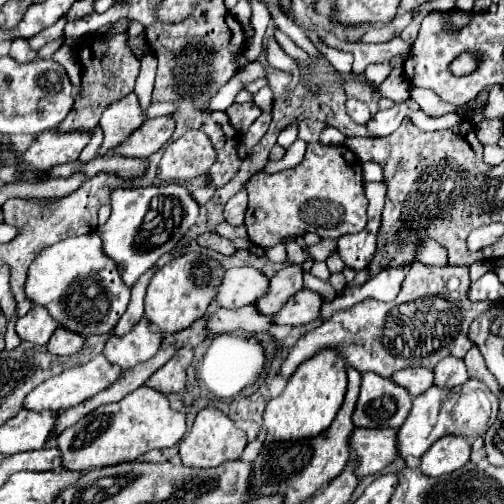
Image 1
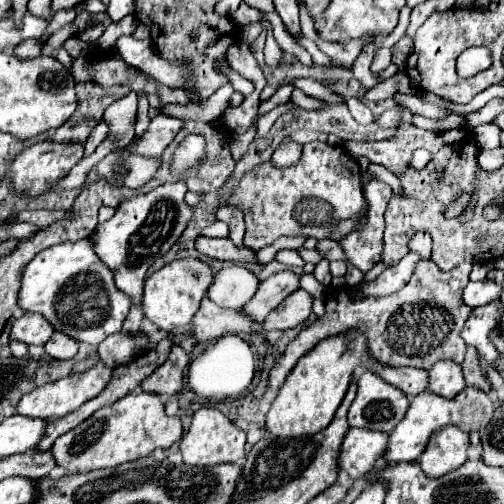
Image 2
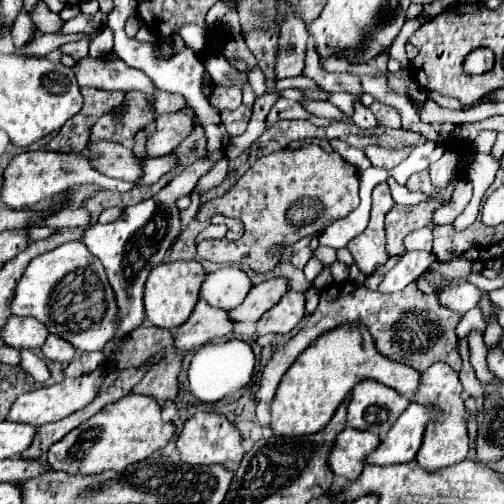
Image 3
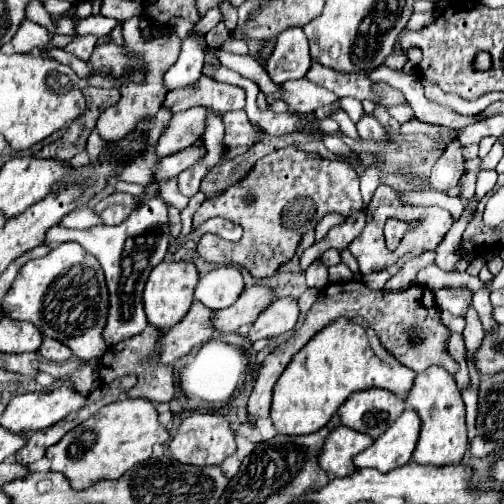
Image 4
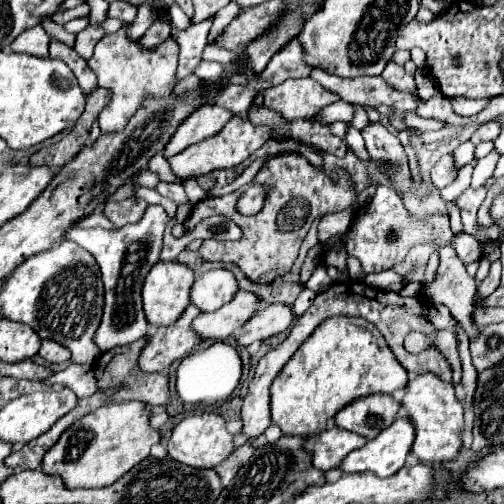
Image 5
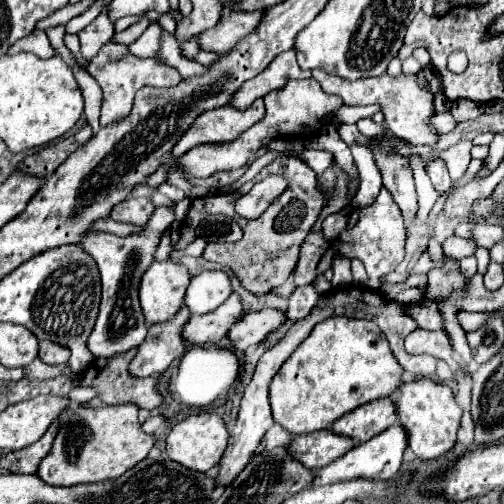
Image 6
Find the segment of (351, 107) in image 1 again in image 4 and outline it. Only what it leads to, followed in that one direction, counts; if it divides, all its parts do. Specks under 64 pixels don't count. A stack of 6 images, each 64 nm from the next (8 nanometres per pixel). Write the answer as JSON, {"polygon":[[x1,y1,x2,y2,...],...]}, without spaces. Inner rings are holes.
{"polygon":[[364,114,364,116,358,120,356,128,358,128,358,134,360,134,362,138,374,138,374,140,386,140,386,138,388,138,386,132,384,132,384,128,382,128,382,126,378,124,378,120,376,120,374,116,370,116,370,114]]}

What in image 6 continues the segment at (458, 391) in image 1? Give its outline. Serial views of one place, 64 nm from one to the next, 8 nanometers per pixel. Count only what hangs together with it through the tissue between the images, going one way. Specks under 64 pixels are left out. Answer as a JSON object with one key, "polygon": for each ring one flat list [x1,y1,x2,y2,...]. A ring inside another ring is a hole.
{"polygon":[[396,424,396,426,388,428,388,430,384,430,380,436,374,436,372,440,368,440,364,444,356,444,350,452,346,452,342,458,332,462,328,468,318,470,314,484,324,486,324,484,334,484,334,482,352,480,352,478,390,480,390,478,394,478,398,474,406,448,408,448,408,432,404,432,404,428,400,428,400,424]]}

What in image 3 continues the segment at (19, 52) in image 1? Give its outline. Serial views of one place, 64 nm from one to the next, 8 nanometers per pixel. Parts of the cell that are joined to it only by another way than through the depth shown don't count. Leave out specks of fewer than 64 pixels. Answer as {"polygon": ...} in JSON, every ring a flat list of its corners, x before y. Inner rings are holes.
{"polygon":[[83,33,71,35,36,34,36,36,22,48,22,54,26,54,26,56,46,56,46,54,50,54,52,50,60,48,64,42,79,41,84,38,92,40,96,36,97,34,88,35]]}

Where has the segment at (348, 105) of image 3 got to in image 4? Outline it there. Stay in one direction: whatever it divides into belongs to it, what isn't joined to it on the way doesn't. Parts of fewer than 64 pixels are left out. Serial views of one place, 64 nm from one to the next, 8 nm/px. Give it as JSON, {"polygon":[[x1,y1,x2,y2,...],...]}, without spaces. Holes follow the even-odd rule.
{"polygon":[[338,98,338,102,340,102,342,110,350,116,352,122,358,122,360,120,360,116,362,116,364,110,362,110,362,104,356,98]]}

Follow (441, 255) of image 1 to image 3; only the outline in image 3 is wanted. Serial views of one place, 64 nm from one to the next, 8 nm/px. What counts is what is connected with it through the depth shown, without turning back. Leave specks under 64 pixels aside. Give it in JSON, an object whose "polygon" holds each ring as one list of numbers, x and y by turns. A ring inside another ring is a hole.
{"polygon":[[420,228,420,230,414,230,412,234,408,234,408,238,404,240,404,246,406,250,426,250,430,252,432,250,432,228]]}

